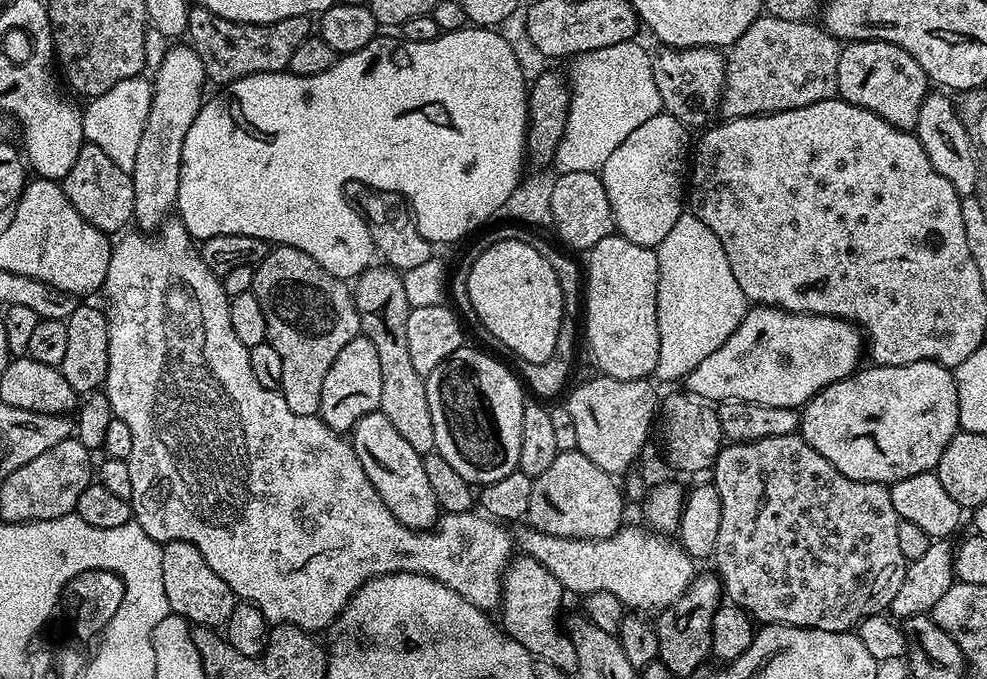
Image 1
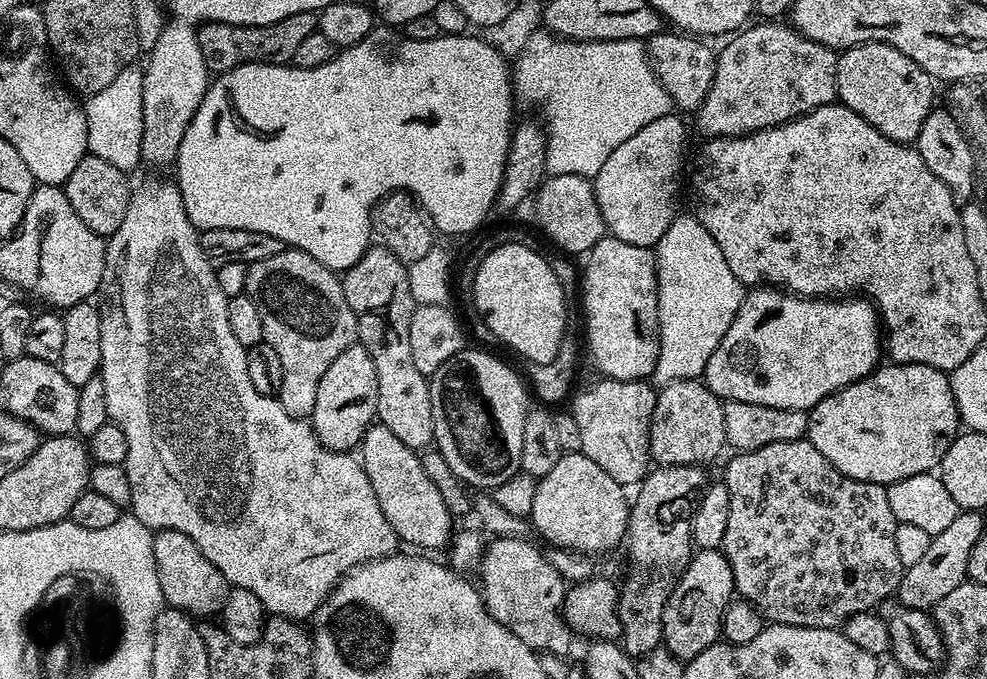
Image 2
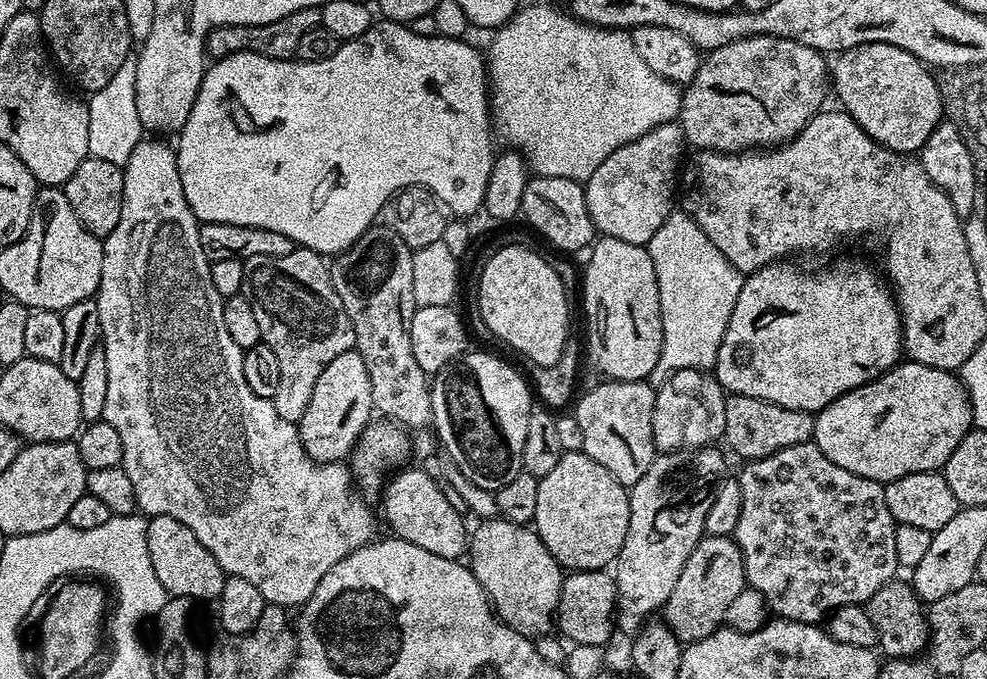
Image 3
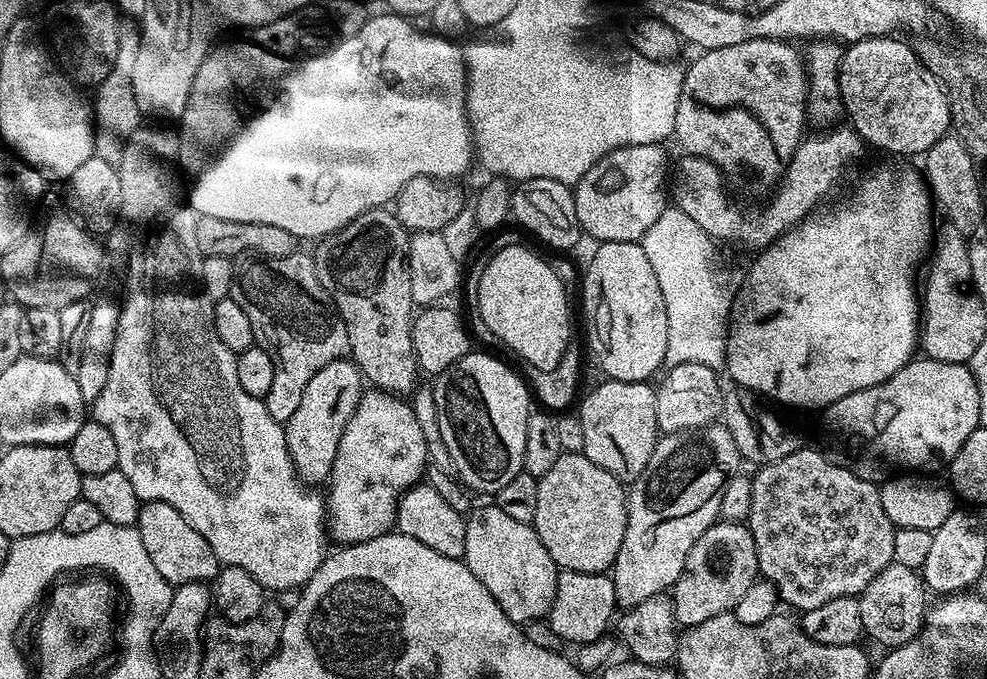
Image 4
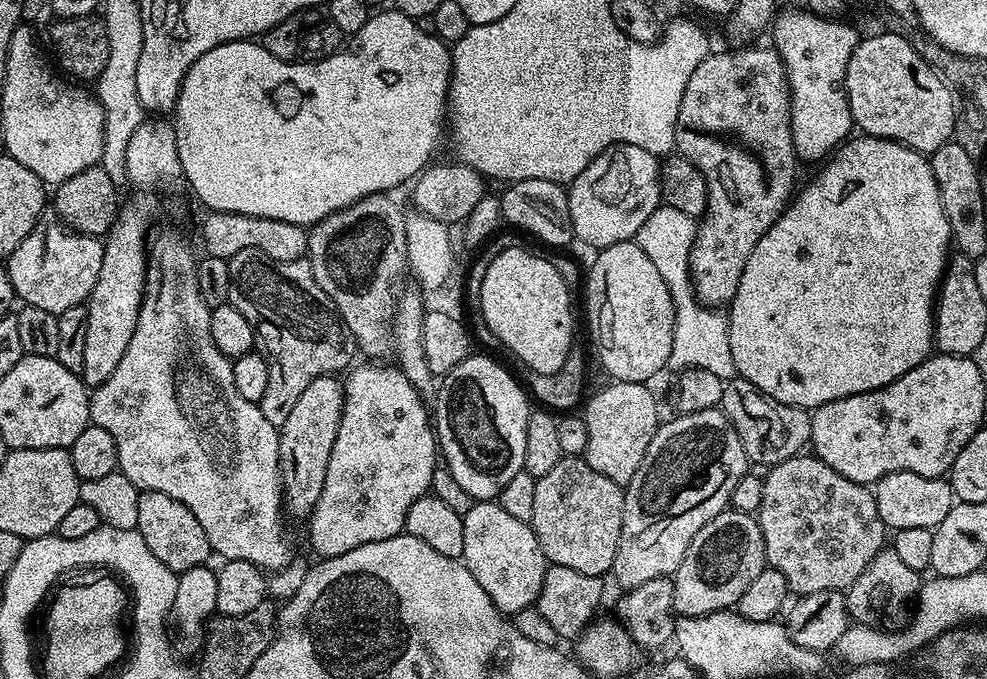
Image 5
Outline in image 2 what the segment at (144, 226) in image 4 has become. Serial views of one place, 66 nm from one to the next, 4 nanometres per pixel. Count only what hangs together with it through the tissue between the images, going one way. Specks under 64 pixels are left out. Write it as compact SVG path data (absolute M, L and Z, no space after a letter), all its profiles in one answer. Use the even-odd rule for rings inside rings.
M171 179L168 180L148 180L140 189L137 187L128 199L122 226L107 237L104 246L104 269L98 293L99 299L104 299L98 304L102 322L102 358L98 375L104 381L109 421L117 424L122 434L126 434L123 466L130 478L130 512L150 530L178 530L178 534L186 534L186 538L191 538L198 545L198 550L202 550L202 554L206 554L206 558L222 570L232 588L250 590L250 594L258 597L265 613L304 622L316 613L318 606L336 589L336 583L349 570L369 560L393 555L398 541L394 530L390 530L390 522L386 522L386 514L382 514L382 506L378 506L378 498L374 498L374 486L370 486L370 478L366 478L363 463L355 455L331 452L322 446L312 433L311 423L286 414L277 397L258 394L258 390L254 390L246 370L248 349L240 345L230 330L226 315L228 297L222 294L222 286L218 286L212 261L202 254L200 232L186 214L179 187Z

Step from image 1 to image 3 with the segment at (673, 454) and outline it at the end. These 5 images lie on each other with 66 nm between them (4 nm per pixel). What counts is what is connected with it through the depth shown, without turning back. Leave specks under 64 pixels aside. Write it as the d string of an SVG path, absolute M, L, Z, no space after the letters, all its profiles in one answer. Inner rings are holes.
M687 368L672 373L657 387L655 396L654 413L651 421L657 451L662 454L665 452L682 452L684 448L695 450L717 443L725 432L725 402L727 397L727 392L717 382L715 375L709 371L699 368Z

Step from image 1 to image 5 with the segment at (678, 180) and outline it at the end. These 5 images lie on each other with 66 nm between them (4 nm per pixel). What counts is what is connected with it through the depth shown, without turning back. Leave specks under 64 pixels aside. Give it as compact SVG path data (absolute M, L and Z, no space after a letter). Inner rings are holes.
M611 144L598 158L578 174L566 191L570 202L570 222L572 223L572 235L577 241L589 244L592 250L609 248L618 242L627 240L635 241L638 230L642 230L642 222L654 214L654 210L660 207L662 197L660 194L660 165L661 161L650 150L642 150L642 146L630 146L629 144Z

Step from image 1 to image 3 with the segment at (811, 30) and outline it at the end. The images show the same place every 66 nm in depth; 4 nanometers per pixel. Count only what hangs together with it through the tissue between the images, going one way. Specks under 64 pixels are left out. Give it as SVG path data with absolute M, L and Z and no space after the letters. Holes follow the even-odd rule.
M751 36L711 49L680 98L678 123L685 141L693 149L709 152L771 150L787 144L825 107L824 99L830 96L830 64L824 60L825 53L802 46L802 42L773 36Z

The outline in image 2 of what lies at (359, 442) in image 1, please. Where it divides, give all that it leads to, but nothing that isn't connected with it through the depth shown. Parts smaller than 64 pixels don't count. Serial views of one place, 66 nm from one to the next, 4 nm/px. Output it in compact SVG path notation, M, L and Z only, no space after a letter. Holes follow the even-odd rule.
M373 423L364 432L358 445L358 456L366 470L366 478L370 478L370 486L374 486L374 498L378 498L378 506L382 506L382 514L386 514L386 522L390 522L390 530L394 530L397 541L413 544L413 549L440 548L449 543L454 535L454 518L450 510L446 510L446 502L442 502L442 494L430 482L426 470L422 470L419 455L406 447L386 426Z

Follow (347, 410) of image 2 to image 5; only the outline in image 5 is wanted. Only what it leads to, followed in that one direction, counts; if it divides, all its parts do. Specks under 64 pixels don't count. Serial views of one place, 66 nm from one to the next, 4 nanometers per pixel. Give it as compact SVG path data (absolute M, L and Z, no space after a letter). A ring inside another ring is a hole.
M335 375L319 376L310 382L310 386L306 386L306 390L302 390L294 410L290 410L286 422L278 426L280 491L283 507L289 513L292 511L301 518L311 516L312 507L322 494L322 482L326 482L326 466L330 466L330 450L334 450L343 405L343 383Z

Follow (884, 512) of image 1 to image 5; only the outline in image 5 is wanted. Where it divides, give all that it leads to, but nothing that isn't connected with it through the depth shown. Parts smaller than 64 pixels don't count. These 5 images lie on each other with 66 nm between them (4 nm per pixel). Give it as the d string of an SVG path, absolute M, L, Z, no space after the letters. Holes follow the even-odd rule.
M815 454L791 456L767 469L758 519L767 567L777 568L796 596L848 589L858 574L862 574L862 570L866 570L866 566L870 566L870 562L874 562L876 555L886 547L886 529L878 514L873 489L850 482L850 478L842 478L838 470L826 466L826 462L819 460Z

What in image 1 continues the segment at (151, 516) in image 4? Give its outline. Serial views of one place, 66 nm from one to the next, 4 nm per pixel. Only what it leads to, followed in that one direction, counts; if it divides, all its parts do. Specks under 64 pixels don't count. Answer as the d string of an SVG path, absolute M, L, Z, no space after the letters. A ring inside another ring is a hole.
M181 540L163 545L160 553L162 554L162 587L166 589L166 602L169 609L193 626L216 630L227 625L238 598L230 590L230 586L226 586L226 582L222 582L222 578L218 578L218 574L214 574L210 566L206 566L206 558L202 558L202 554L198 554L198 550L190 546L190 542Z

